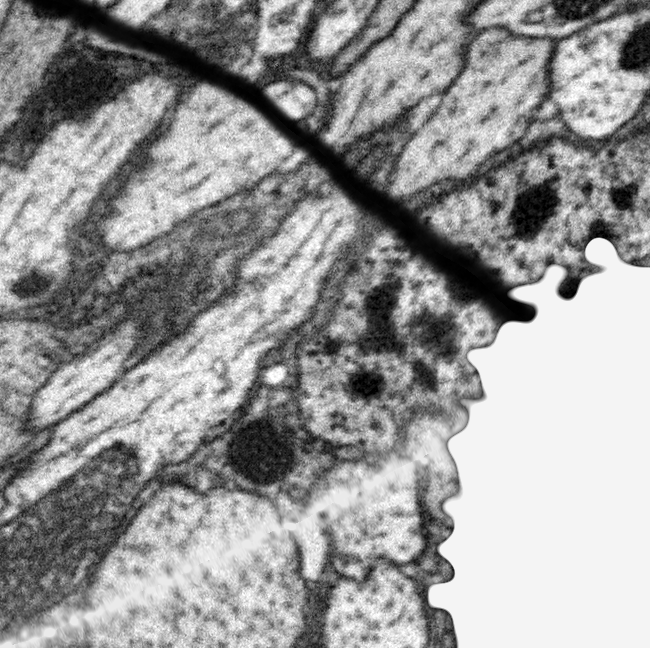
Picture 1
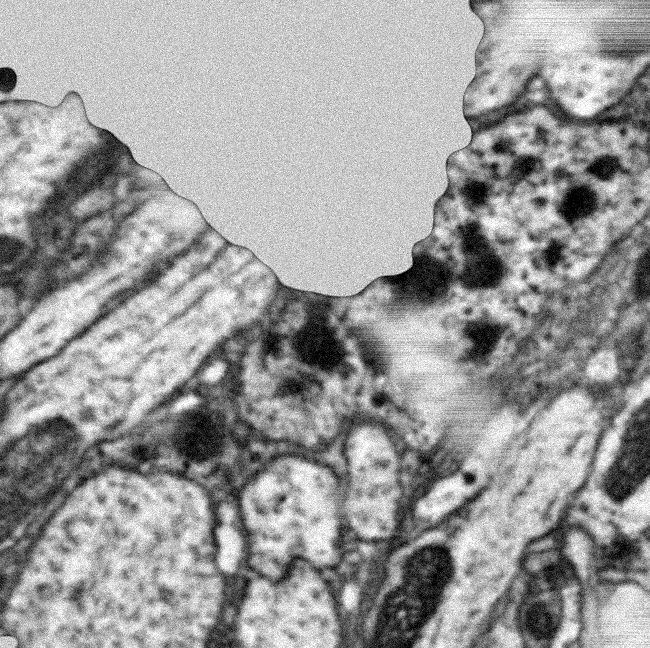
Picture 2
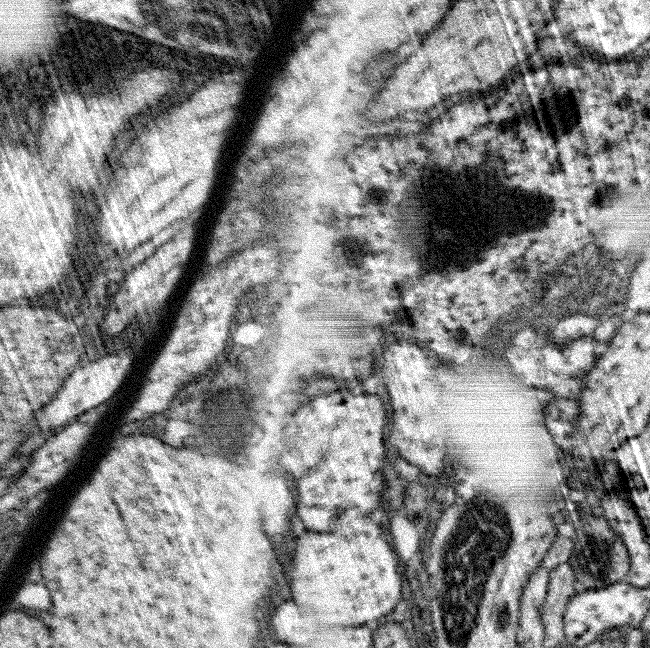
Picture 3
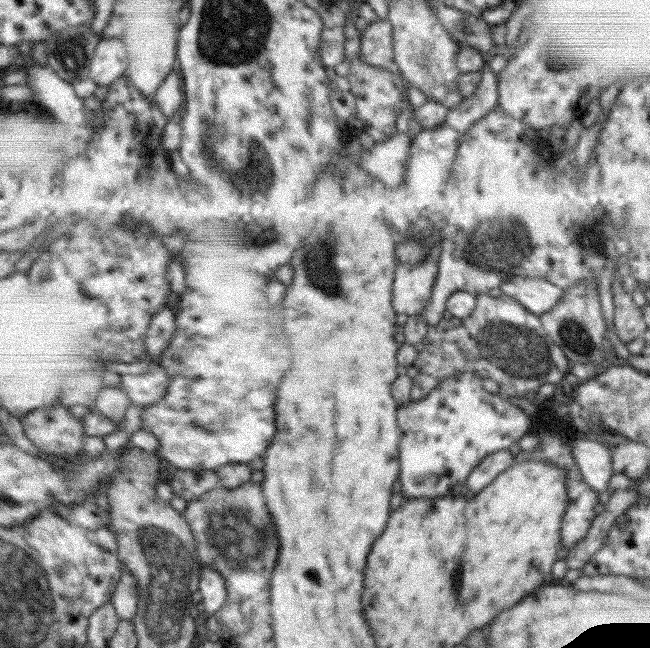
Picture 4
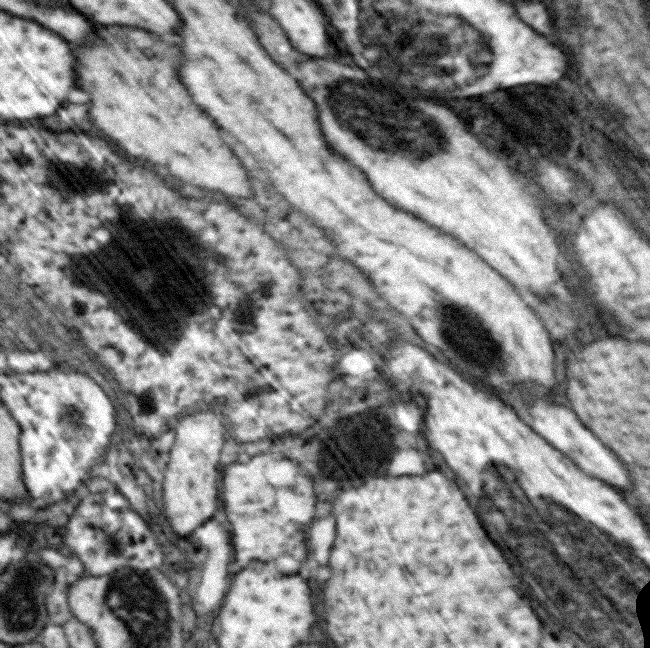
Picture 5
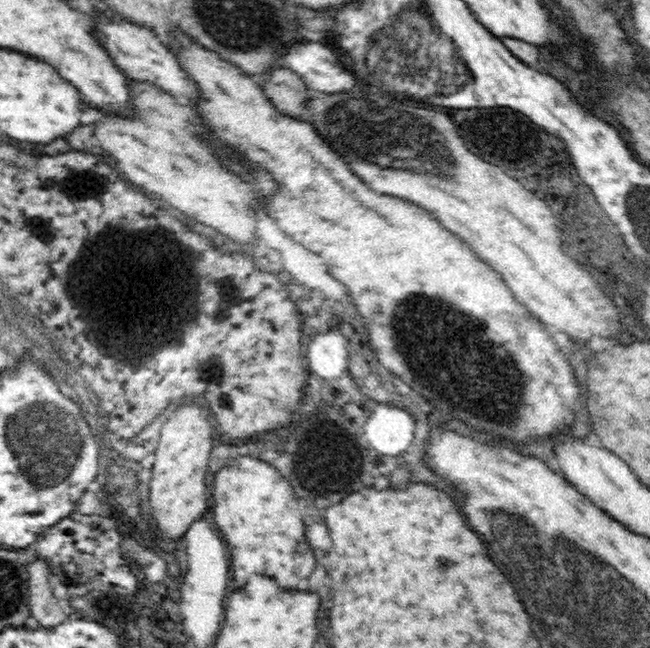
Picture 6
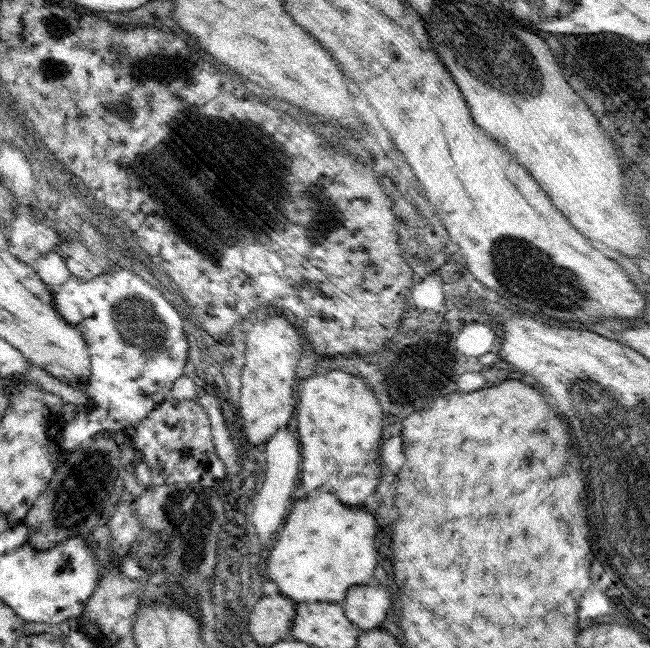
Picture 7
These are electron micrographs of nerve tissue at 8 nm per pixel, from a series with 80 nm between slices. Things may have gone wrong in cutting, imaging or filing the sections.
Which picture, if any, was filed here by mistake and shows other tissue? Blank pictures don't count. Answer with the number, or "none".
4

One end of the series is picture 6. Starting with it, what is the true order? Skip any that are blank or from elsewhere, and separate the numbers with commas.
6, 7, 5, 3, 1, 2

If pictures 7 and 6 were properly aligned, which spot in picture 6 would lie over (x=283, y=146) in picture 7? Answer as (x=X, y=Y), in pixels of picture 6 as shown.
(x=185, y=246)

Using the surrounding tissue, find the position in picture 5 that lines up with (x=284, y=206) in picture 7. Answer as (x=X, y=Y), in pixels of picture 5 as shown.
(x=214, y=296)

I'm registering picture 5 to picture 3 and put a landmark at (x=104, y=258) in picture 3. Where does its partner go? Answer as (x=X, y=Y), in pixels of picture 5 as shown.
(x=543, y=282)

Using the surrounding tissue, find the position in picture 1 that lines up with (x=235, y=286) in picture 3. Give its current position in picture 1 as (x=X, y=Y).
(x=260, y=327)

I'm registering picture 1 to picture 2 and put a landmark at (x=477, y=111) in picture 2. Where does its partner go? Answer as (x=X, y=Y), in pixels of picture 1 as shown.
(x=495, y=141)

